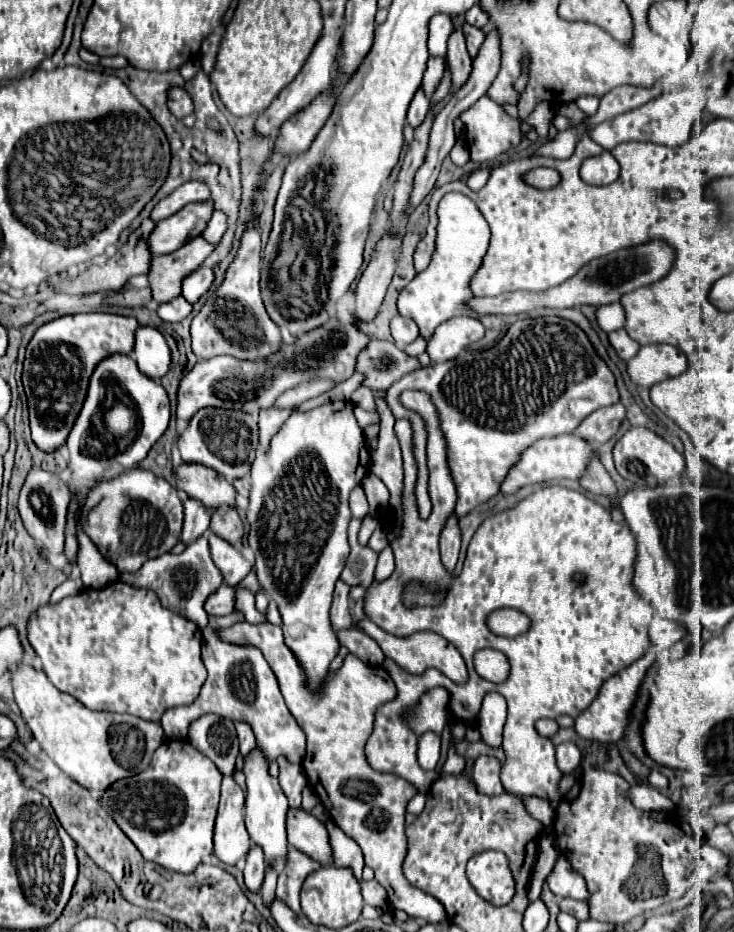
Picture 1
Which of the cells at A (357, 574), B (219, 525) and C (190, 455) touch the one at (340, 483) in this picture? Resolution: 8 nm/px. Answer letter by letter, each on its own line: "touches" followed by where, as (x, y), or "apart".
A: touches (349, 547)
B: touches (246, 529)
C: touches (254, 460)

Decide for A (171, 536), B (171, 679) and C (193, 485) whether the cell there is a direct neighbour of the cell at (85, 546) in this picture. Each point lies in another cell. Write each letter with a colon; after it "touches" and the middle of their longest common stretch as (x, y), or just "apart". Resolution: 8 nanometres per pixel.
A: touches (98, 548)
B: touches (101, 587)
C: apart

